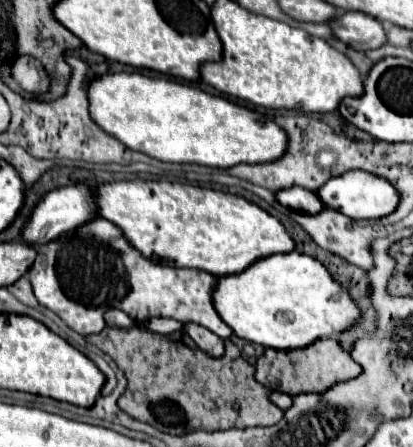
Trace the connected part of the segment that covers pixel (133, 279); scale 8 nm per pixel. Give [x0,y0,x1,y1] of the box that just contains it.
[27,217,233,339]

